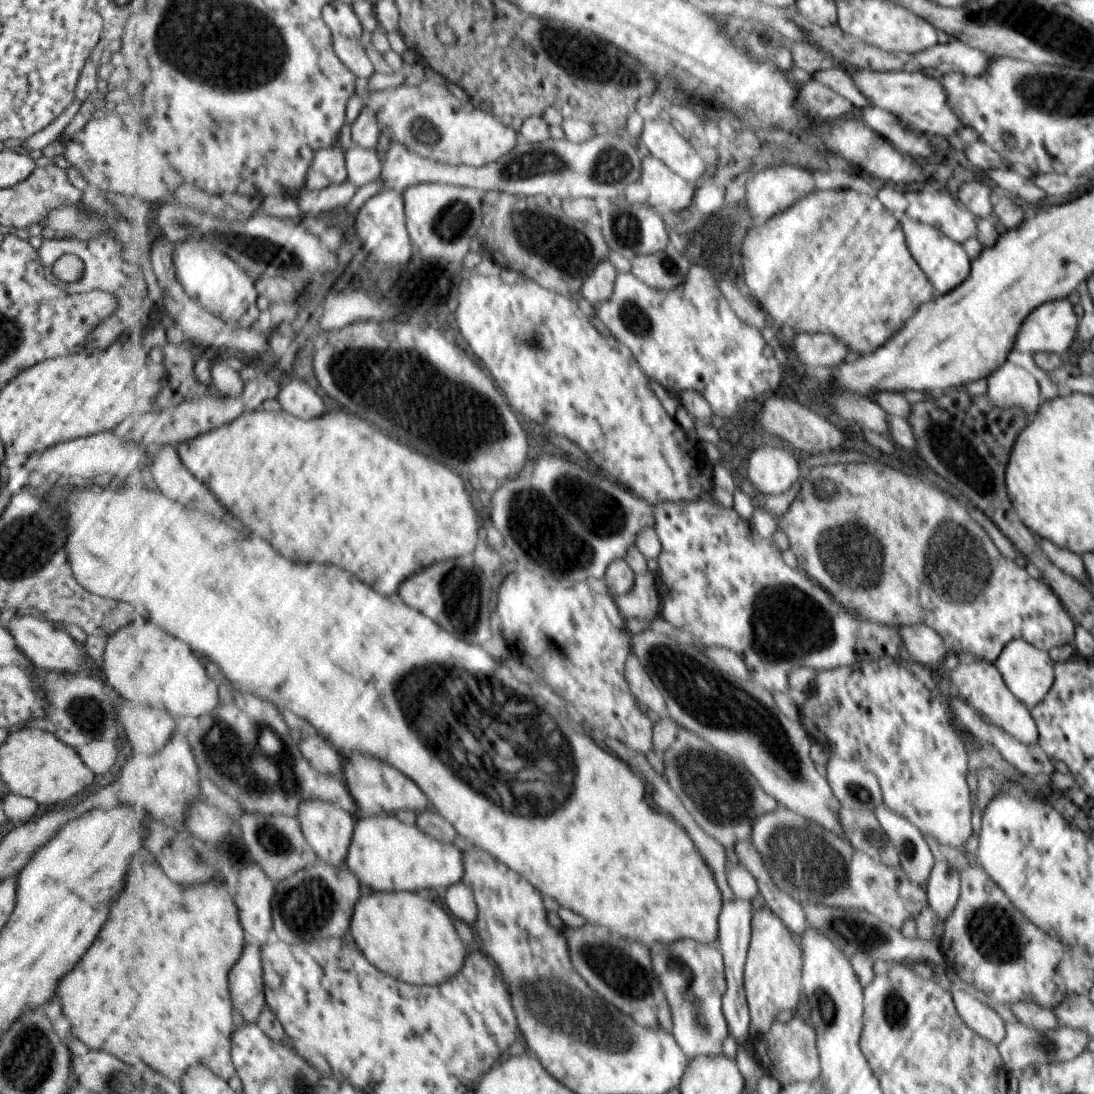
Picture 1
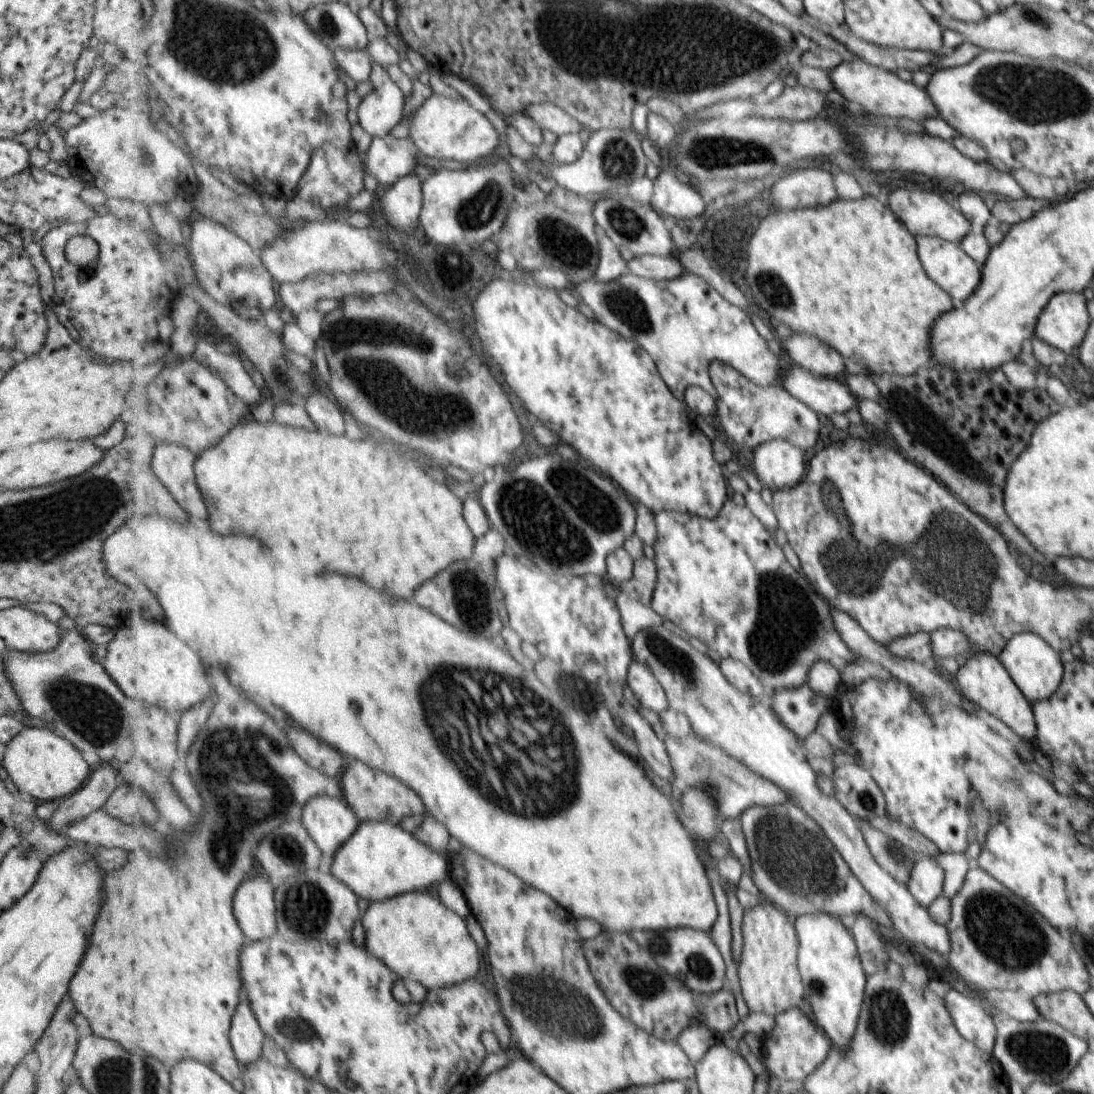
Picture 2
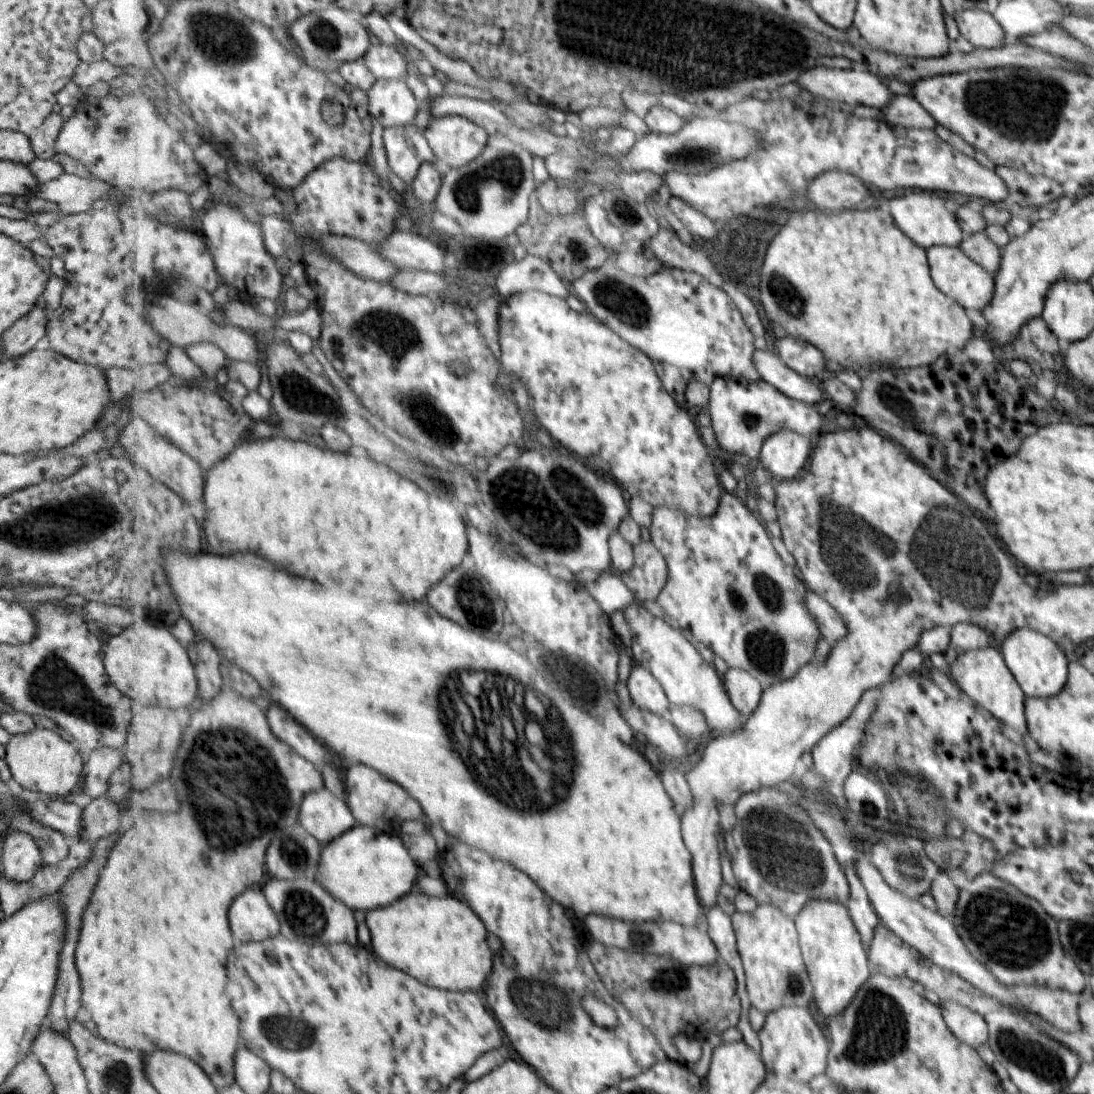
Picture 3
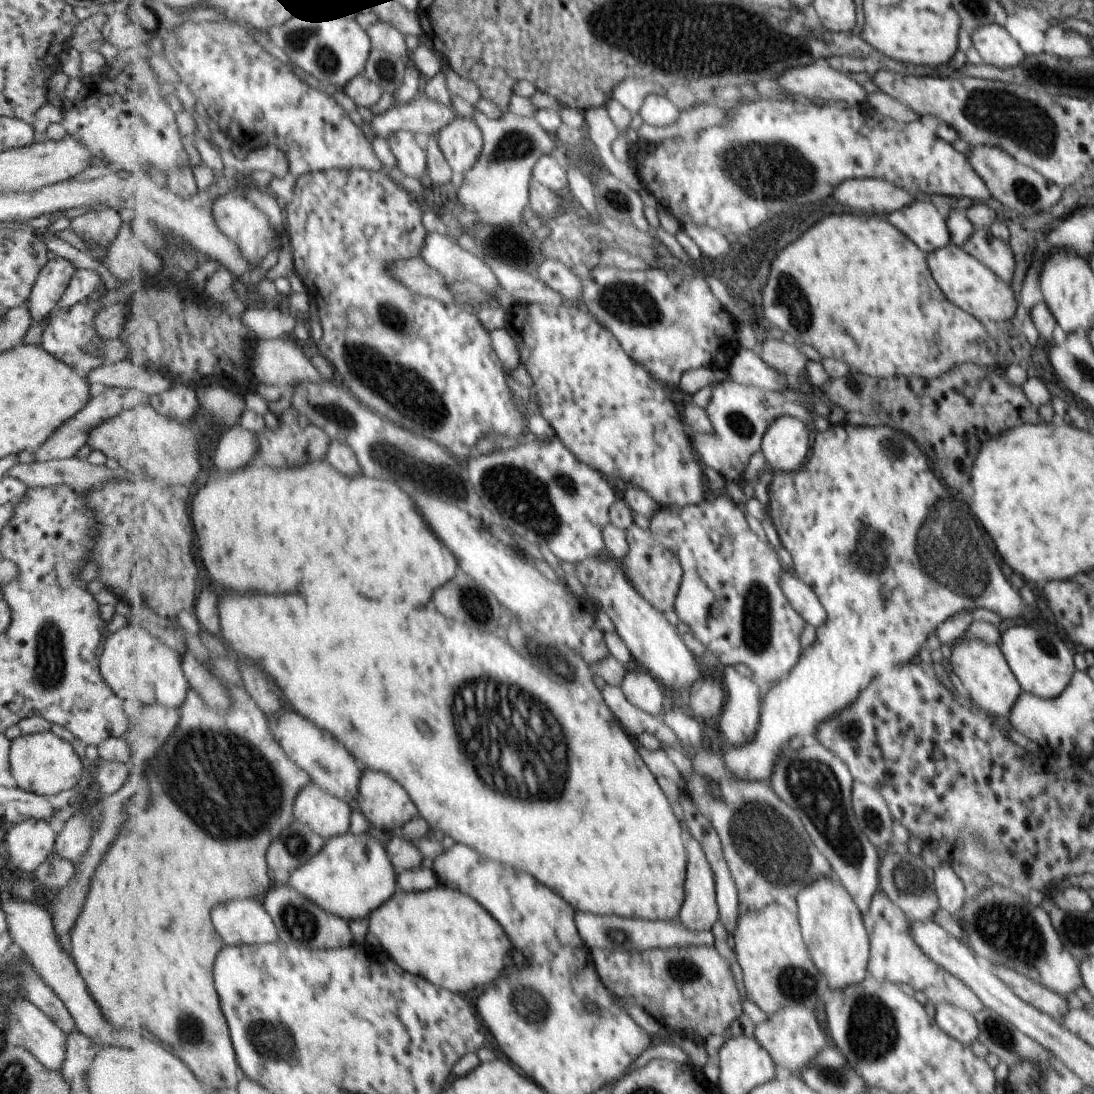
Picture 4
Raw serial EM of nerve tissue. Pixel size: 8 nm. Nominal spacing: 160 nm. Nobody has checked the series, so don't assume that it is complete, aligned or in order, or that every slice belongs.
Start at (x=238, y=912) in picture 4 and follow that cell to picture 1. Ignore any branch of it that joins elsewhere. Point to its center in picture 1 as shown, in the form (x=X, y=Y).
(x=254, y=890)

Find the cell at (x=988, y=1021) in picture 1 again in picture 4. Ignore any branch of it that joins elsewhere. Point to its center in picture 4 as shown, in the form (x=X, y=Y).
(x=953, y=1021)

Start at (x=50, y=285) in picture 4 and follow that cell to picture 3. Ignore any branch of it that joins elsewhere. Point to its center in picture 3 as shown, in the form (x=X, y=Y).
(x=25, y=332)

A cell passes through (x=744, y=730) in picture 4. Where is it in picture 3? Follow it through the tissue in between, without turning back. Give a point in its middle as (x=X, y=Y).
(x=746, y=692)

